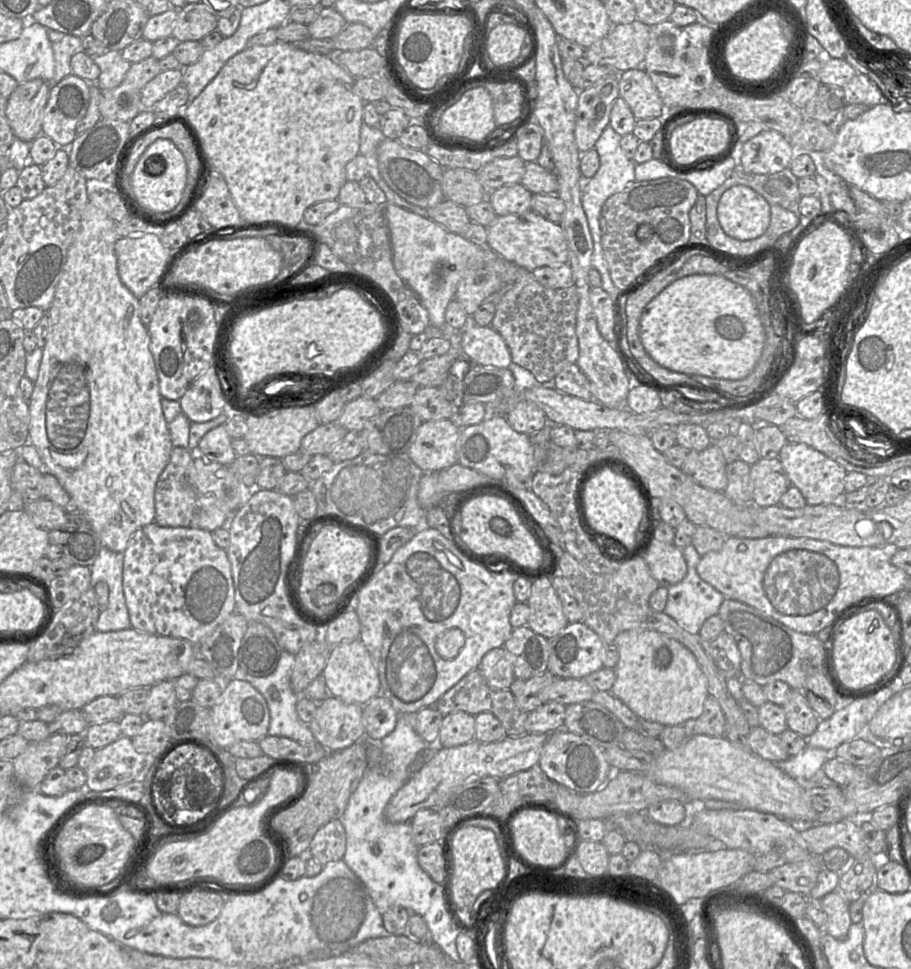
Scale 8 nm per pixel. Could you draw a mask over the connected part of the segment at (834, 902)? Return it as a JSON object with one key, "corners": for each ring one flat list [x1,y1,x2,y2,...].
{"corners":[[832,891,821,899,821,906,827,915,822,933,835,939,845,939,852,924,849,912,850,903,838,891]]}

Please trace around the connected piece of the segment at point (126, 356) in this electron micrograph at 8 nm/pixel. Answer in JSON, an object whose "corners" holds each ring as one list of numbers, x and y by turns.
{"corners":[[87,181,88,203,82,212,80,230,70,245,53,301,46,315,50,319,50,331,47,343,43,347,43,356,39,374,34,382,33,392,28,400,29,407,29,443,39,453,45,470,53,474,64,490,75,501,78,510,87,518,90,527,97,533,102,546,113,552,124,553,128,541,140,527,155,521,155,489,160,474,168,464,173,448,168,423,161,406,162,396,154,358,150,351,150,337,147,327,139,316,139,299,122,283,118,274,115,243,119,238,115,222,102,209,100,189,92,189,92,181]]}

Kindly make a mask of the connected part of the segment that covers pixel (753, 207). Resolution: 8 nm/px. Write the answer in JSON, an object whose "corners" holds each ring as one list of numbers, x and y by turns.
{"corners":[[734,185,720,197,717,217,728,236,740,241,753,240,767,231,771,221,770,207,752,188]]}

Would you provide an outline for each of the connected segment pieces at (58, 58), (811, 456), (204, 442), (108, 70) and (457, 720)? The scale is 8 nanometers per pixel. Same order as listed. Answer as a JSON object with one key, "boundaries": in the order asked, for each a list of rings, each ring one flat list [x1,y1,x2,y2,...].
{"boundaries":[[[47,29,48,38,52,43,52,49,55,61,55,73,51,84,57,84,66,76,72,74,70,60,72,56,82,51,82,38,69,34,63,34,59,31]],[[787,442,778,458,790,480,804,496,807,505,838,503,845,493,847,471,837,462,805,443]],[[219,425,202,437,197,447,197,454,208,461,230,465,237,457,231,442,232,438,228,435,226,426]],[[109,50,103,55,91,58,100,69,96,84,101,91,119,86,131,66,131,63,122,57,121,51]],[[454,712,443,717,438,747,454,747,475,739,475,717,464,712]]]}

